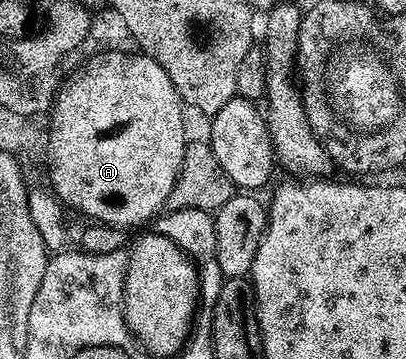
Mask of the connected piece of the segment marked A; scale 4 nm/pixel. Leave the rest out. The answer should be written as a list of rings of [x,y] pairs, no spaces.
[[[108,50],[98,52],[89,58],[87,65],[82,65],[73,70],[63,81],[58,90],[58,96],[54,98],[54,104],[48,114],[48,139],[50,135],[50,150],[46,157],[50,160],[50,185],[55,197],[62,202],[67,210],[75,209],[78,213],[90,217],[91,222],[99,225],[110,225],[123,231],[130,231],[133,225],[142,225],[145,221],[153,222],[159,216],[160,210],[165,206],[169,192],[176,183],[177,173],[180,171],[181,160],[188,142],[188,122],[182,118],[184,102],[178,88],[168,79],[164,67],[156,63],[152,58],[141,51],[121,53],[120,51]]]

